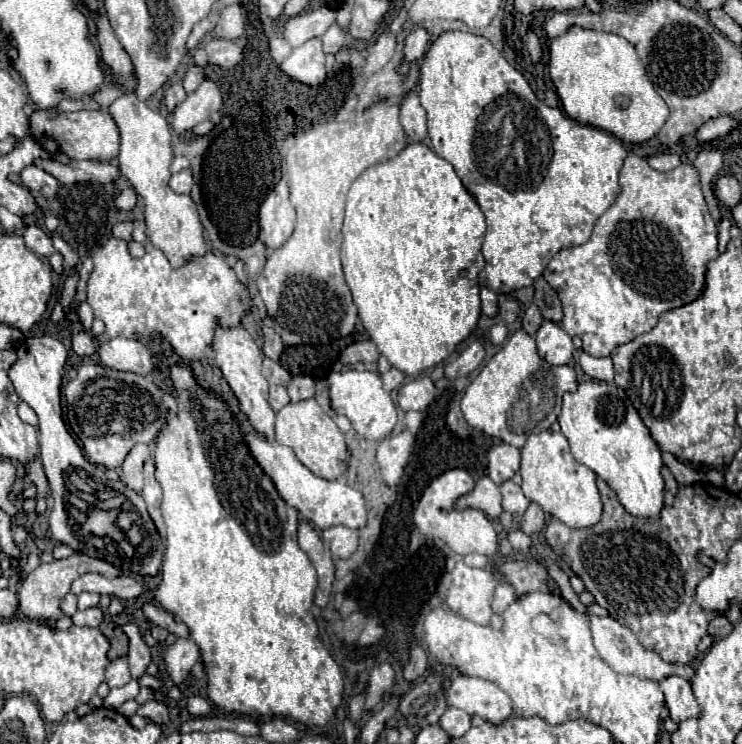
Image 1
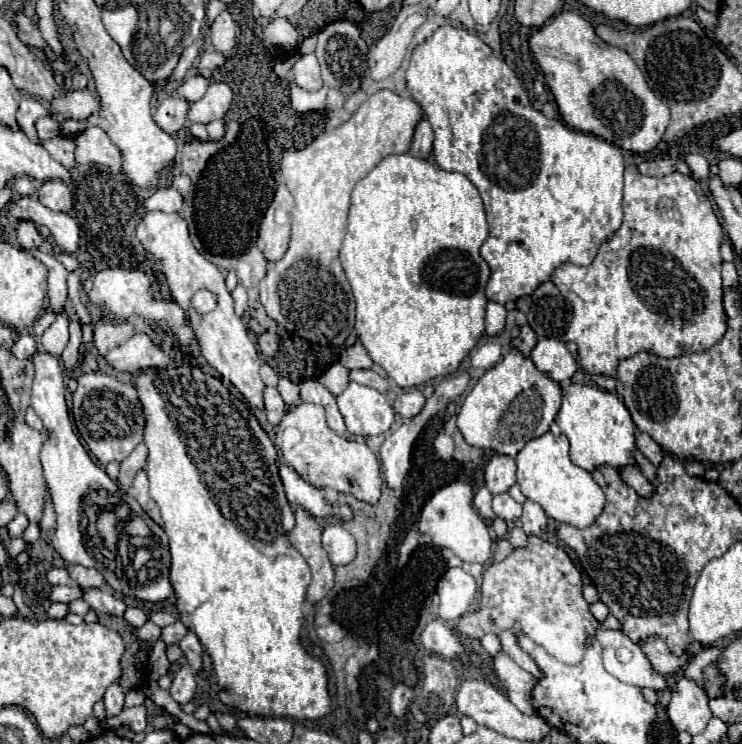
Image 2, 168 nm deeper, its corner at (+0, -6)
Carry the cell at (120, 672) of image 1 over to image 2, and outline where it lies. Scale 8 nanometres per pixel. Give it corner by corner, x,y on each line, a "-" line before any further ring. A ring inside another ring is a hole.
114,682
108,686
106,694
104,694
104,704
106,704
106,716
116,716
122,712
122,704
124,704
124,688

